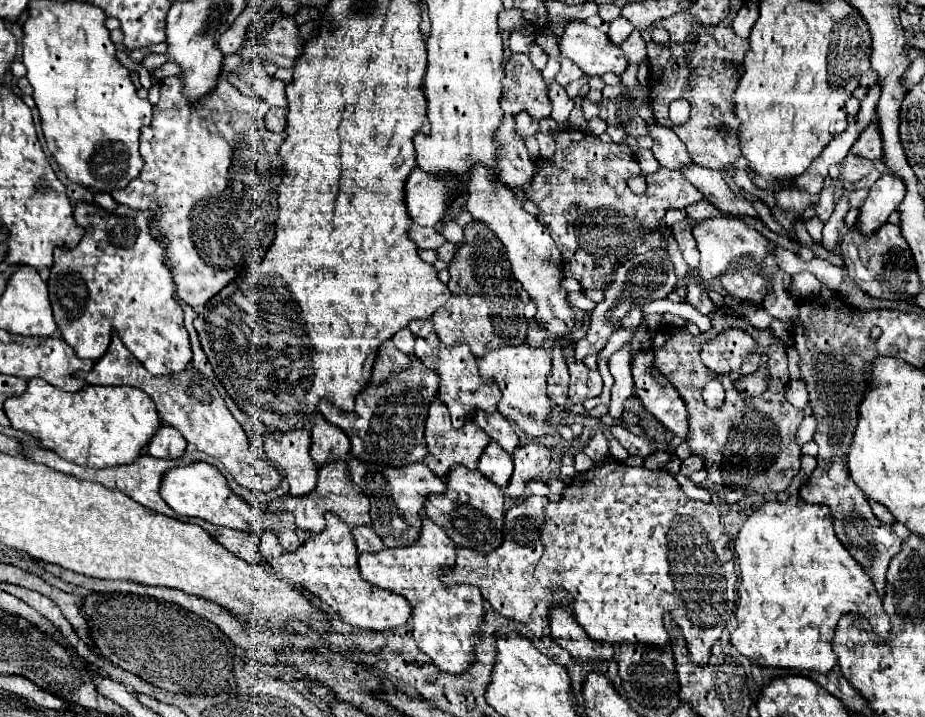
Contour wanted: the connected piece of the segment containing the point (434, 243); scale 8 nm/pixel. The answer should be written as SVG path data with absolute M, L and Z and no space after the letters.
M414 226L412 230L410 230L410 238L416 242L416 246L418 248L432 248L432 250L436 250L438 246L442 246L446 240L444 240L444 236L436 230L436 228L422 228L422 226Z

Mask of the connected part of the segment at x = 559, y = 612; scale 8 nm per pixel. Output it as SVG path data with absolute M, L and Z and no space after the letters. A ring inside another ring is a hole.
M556 604L550 610L550 632L552 638L578 662L614 658L614 648L608 646L608 642L592 642L592 638L588 638L584 628L576 622L576 616L570 614L564 606Z

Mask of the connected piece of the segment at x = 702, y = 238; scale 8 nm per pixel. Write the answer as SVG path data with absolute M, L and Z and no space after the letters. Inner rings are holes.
M708 218L708 220L700 220L692 226L692 234L698 242L698 250L700 250L700 264L694 272L690 272L692 276L700 278L702 282L708 282L716 276L720 276L722 272L726 272L730 268L730 264L734 260L738 260L740 256L752 254L752 258L760 264L766 252L772 252L774 244L770 240L766 240L758 230L750 228L748 224L744 224L742 220L730 220L730 218Z

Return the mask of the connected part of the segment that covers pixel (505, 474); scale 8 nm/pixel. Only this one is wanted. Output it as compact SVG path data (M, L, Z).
M490 440L490 444L486 446L486 450L480 456L478 472L482 472L496 486L504 486L504 484L508 484L508 480L512 476L512 468L514 468L512 456L506 454L498 442Z

